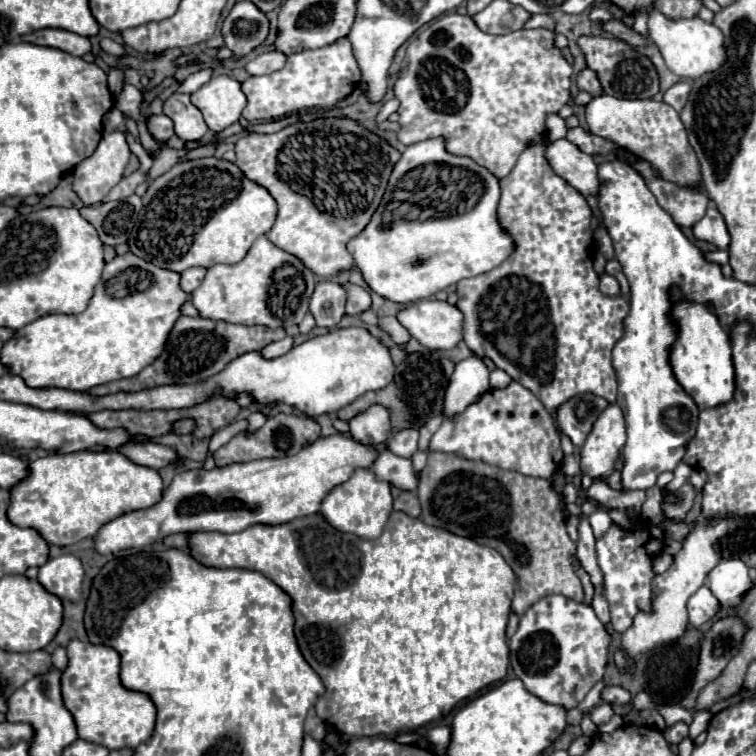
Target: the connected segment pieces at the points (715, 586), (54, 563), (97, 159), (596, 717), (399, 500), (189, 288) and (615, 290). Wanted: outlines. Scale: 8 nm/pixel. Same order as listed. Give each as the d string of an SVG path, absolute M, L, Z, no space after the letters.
M721 558L721 562L709 572L707 586L721 606L737 606L753 582L747 566L739 558Z
M63 554L49 560L39 568L37 580L45 590L55 594L61 600L77 602L81 598L81 586L85 578L85 568L81 560L73 554Z
M123 132L105 134L95 152L77 164L73 190L83 204L101 202L123 178L131 150Z
M603 702L603 704L595 706L595 708L591 710L591 714L589 714L589 716L591 716L591 720L599 726L599 724L609 722L613 714L615 714L615 712L613 712L613 706L611 706L611 704L607 704L607 702Z
M401 492L401 494L395 498L393 510L401 510L401 512L417 518L417 516L421 514L421 506L419 506L417 492Z
M189 268L189 270L185 270L181 274L181 290L191 294L201 284L203 276L205 276L205 270L201 270L201 268Z
M603 274L601 276L601 292L609 294L609 296L617 296L619 294L619 282L615 276L611 274Z

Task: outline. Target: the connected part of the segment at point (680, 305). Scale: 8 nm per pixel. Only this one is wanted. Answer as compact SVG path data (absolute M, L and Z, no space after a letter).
M673 286L669 298L671 298L671 320L677 324L677 338L671 346L669 362L677 382L697 402L699 408L729 402L735 390L735 372L731 362L731 342L727 330L721 328L717 316L711 314L703 304L687 300L681 288Z

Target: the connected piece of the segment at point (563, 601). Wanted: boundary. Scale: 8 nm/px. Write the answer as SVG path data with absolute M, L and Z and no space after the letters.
M561 594L545 596L521 616L519 628L509 642L511 668L531 694L537 694L543 702L571 710L603 678L611 660L611 640L607 626L585 602L575 602Z

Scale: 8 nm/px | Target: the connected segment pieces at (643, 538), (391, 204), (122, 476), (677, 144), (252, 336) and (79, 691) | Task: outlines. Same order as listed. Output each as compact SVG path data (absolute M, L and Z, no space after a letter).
M613 524L609 532L601 540L597 540L597 562L605 574L605 596L609 598L611 626L615 628L615 632L625 632L639 610L649 610L653 600L651 582L655 576L651 562L661 552L661 546L663 530L653 524L643 524L643 528L635 532L623 530Z
M443 138L425 140L405 148L401 160L393 168L379 208L363 232L349 240L347 250L373 292L397 304L413 304L435 296L439 290L445 290L463 278L493 270L513 252L513 240L497 222L497 204L499 180L493 178L489 170L471 158L449 154Z
M73 452L73 454L49 454L29 464L27 476L9 490L7 518L19 528L33 528L49 546L71 546L83 538L95 536L101 526L119 518L121 514L149 508L161 500L163 482L157 470L139 466L117 452Z
M601 94L601 96L595 96L585 106L585 116L587 116L589 130L593 134L613 140L625 150L645 158L647 162L653 164L653 168L659 170L661 178L675 182L679 186L695 186L701 182L699 162L697 162L697 156L693 154L693 148L687 142L685 126L679 118L679 112L675 112L665 102L625 100L625 98L613 98L613 96Z
M179 316L167 342L165 342L163 352L159 354L159 358L153 364L143 368L137 376L101 384L87 392L93 396L109 396L109 394L117 394L117 392L151 390L151 388L165 386L165 384L183 384L183 386L199 384L215 374L219 374L221 370L225 370L229 366L229 362L233 362L241 354L257 352L263 346L267 346L269 342L275 342L281 338L285 338L285 330L265 330L265 326L237 326L237 324L217 322L217 320L205 320L201 316L197 316L197 318Z
M71 640L67 646L67 668L61 676L63 704L71 712L77 736L103 744L109 750L137 748L145 742L155 726L155 706L149 696L123 688L119 680L117 652L109 646Z

